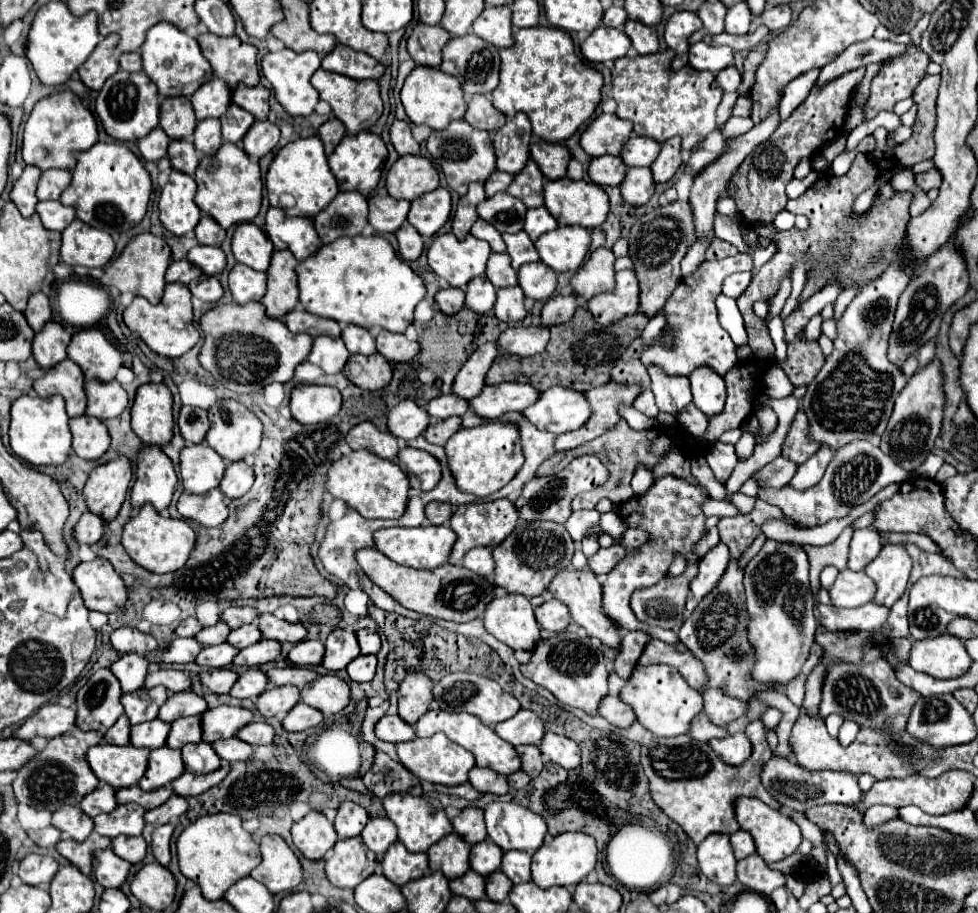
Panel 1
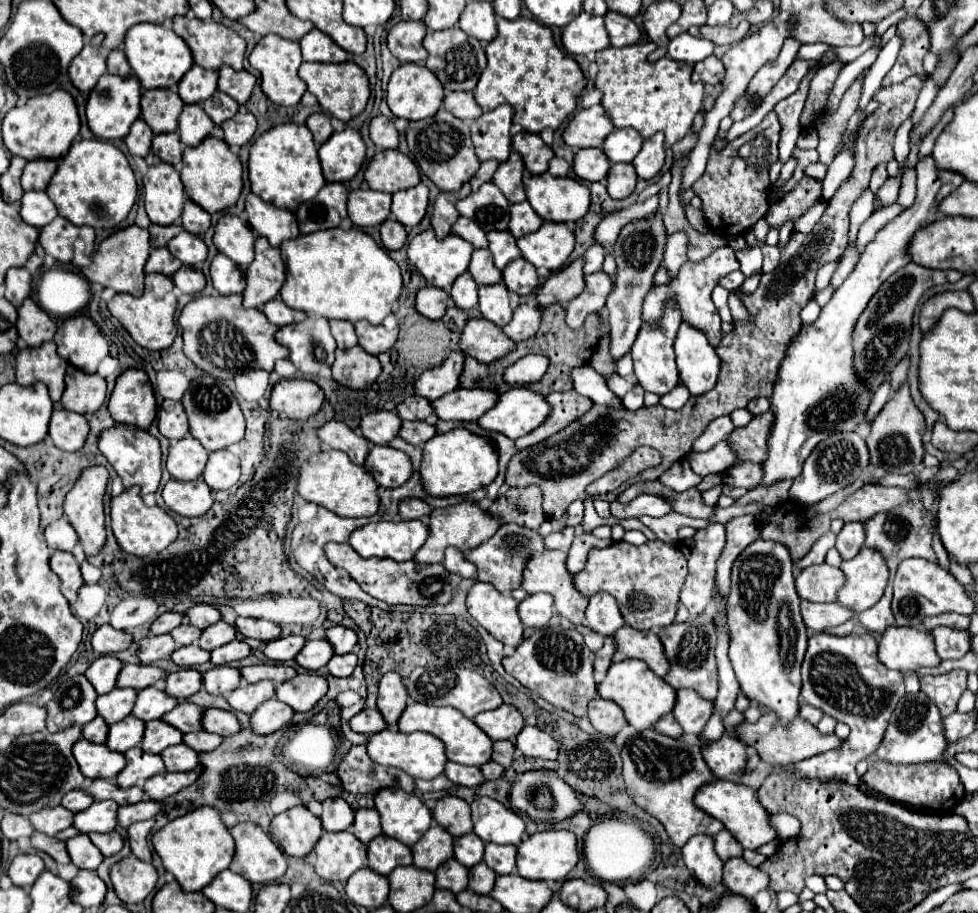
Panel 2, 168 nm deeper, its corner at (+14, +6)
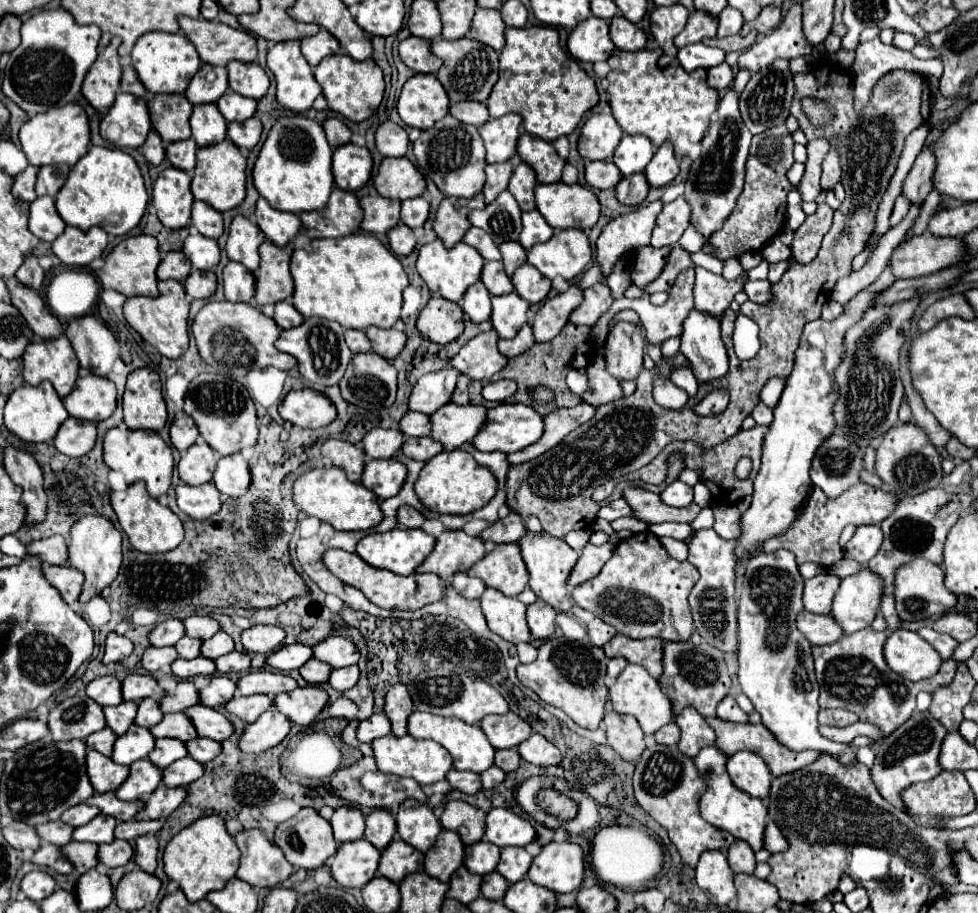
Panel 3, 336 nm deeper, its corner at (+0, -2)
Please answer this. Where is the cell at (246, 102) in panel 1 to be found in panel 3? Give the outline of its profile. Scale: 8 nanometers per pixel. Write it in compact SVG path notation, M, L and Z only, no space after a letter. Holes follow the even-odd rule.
M229 63L229 87L231 91L259 101L269 89L269 77L259 63Z

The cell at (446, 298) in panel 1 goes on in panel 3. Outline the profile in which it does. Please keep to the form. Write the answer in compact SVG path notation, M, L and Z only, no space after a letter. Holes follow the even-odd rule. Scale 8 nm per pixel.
M431 297L417 319L417 329L427 339L445 345L463 333L463 311L459 303Z

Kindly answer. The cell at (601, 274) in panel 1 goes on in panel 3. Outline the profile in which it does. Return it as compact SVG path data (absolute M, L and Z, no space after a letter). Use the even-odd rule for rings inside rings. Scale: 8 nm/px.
M571 285L567 293L557 293L555 297L547 299L535 313L533 319L533 335L535 341L551 341L555 335L561 333L563 325L569 321L573 309L583 303L583 289L579 285Z

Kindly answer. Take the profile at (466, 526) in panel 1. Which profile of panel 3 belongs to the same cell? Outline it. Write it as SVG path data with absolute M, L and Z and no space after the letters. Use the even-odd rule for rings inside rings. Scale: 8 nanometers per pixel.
M443 531L437 537L433 553L417 567L419 573L437 573L449 579L455 571L467 571L473 563L485 557L485 543L481 537L471 537L465 531Z

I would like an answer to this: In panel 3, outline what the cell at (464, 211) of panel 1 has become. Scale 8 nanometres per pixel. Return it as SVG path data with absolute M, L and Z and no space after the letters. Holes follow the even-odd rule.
M483 193L471 197L471 199L457 199L457 197L445 197L437 209L435 215L435 233L437 237L443 241L443 245L447 249L451 249L453 245L457 245L465 231L471 227L467 213L471 209L483 209Z

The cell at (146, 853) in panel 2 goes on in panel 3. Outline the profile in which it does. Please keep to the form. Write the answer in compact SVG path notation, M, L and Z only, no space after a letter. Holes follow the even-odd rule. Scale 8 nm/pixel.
M143 835L135 841L135 863L147 871L155 873L157 869L157 853L159 853L159 843L155 835Z

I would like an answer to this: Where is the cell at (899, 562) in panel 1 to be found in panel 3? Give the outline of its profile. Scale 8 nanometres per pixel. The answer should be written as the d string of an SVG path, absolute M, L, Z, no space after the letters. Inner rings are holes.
M863 567L859 573L841 581L841 587L833 599L831 615L849 635L871 625L877 609L881 607L881 599L883 579L869 571L869 567Z

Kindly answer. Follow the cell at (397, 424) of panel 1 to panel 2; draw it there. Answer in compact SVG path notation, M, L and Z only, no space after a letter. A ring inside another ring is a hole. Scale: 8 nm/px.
M373 411L361 419L359 429L371 443L387 445L399 433L401 419L395 411Z

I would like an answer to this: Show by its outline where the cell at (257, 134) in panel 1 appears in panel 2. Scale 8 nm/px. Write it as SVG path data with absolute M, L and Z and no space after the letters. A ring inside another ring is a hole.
M239 109L239 113L233 117L233 119L227 119L223 125L221 125L223 133L225 133L225 143L227 145L245 145L255 129L257 129L257 121L255 121L255 115L245 111L245 109Z

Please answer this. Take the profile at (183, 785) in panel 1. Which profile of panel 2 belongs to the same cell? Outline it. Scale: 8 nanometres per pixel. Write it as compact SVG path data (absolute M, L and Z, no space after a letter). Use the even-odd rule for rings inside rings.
M201 767L193 769L193 771L187 771L187 773L159 773L155 777L151 777L145 785L143 785L143 791L147 795L147 799L151 801L163 801L165 797L171 797L175 795L177 791L181 791L183 787L195 783L195 779L199 777L201 773Z

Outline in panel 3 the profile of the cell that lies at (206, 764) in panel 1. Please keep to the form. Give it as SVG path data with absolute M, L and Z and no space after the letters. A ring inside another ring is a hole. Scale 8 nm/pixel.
M183 757L171 763L171 767L163 769L163 783L167 787L187 787L195 779L201 779L203 773L205 773L205 767L201 763L197 763L191 757Z

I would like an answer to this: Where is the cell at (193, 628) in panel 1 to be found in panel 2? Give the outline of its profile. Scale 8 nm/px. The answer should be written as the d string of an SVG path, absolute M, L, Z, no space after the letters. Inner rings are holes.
M163 613L159 615L153 623L151 623L151 633L153 635L161 635L161 633L171 633L177 625L181 625L183 615L181 613Z

